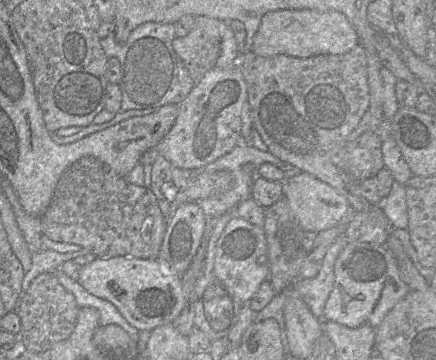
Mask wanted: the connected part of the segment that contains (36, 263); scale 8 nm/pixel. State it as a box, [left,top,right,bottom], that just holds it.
[22,248,89,293]

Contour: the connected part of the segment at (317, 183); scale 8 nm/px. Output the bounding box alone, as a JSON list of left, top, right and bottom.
[283,172,351,232]

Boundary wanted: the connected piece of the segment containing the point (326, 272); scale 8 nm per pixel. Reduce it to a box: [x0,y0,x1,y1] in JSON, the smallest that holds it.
[292,228,346,319]

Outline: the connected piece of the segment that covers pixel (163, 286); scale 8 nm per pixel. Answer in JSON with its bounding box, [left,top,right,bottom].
[76,258,186,331]

